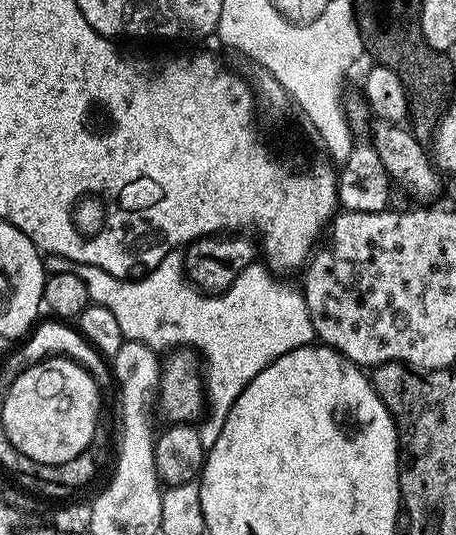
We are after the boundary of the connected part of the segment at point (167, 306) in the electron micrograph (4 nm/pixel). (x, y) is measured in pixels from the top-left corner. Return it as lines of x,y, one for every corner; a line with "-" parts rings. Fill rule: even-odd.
179,251
166,254
156,268
139,278
127,280
106,274
106,270
98,266
86,266
61,256
45,255
44,271
48,274
69,272
82,278
89,301
106,306
106,310
114,314
125,340
142,342
157,350
191,348
202,357
206,415
198,427
206,450
218,442
230,406
234,406
238,394
246,390
248,383
282,354
305,348
316,340
303,291
279,284
272,269
260,262
246,266
231,286
217,296
201,292
188,279
184,257

